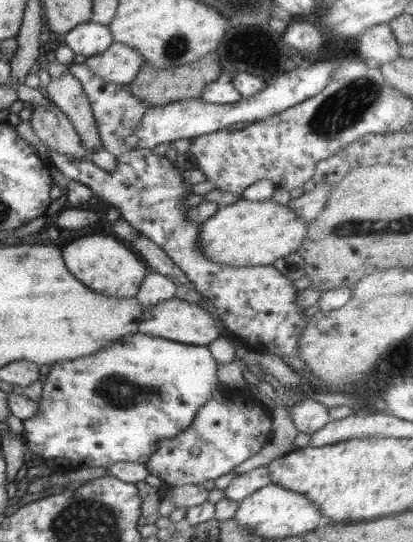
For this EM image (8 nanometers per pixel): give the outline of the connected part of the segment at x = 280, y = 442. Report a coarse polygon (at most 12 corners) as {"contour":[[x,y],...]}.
{"contour":[[287,405],[272,410],[272,431],[259,453],[234,469],[241,475],[296,448],[299,431]]}

